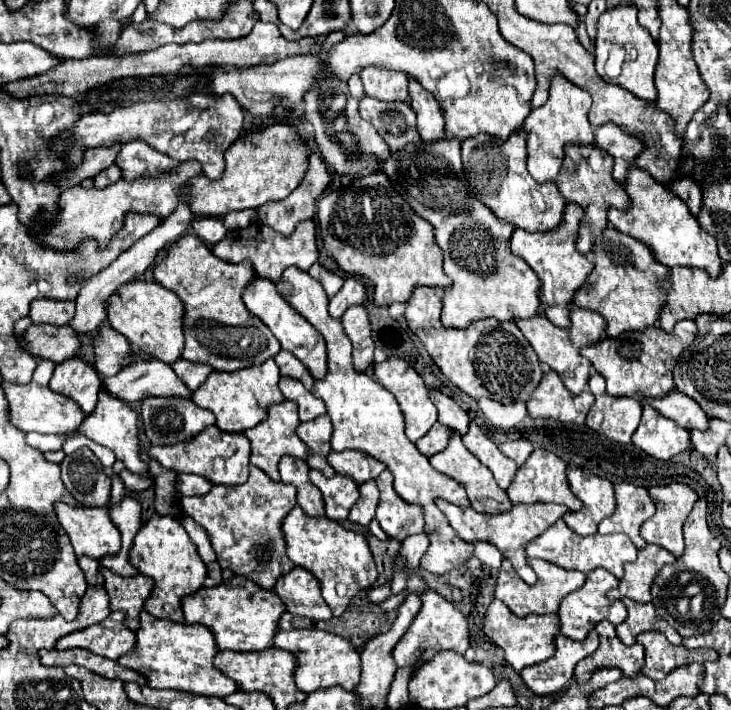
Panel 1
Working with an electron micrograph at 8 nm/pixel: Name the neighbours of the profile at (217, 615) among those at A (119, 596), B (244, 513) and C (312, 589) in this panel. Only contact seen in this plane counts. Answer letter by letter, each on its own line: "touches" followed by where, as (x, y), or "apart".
A: apart
B: touches (253, 581)
C: touches (280, 598)

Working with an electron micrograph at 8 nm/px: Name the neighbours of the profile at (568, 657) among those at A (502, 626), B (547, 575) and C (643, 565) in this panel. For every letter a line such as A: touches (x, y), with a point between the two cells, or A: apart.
A: touches (545, 659)
B: apart
C: apart

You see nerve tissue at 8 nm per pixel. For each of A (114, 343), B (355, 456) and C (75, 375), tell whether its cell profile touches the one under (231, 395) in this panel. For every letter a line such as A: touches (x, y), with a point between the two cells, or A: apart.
A: apart
B: apart
C: apart

